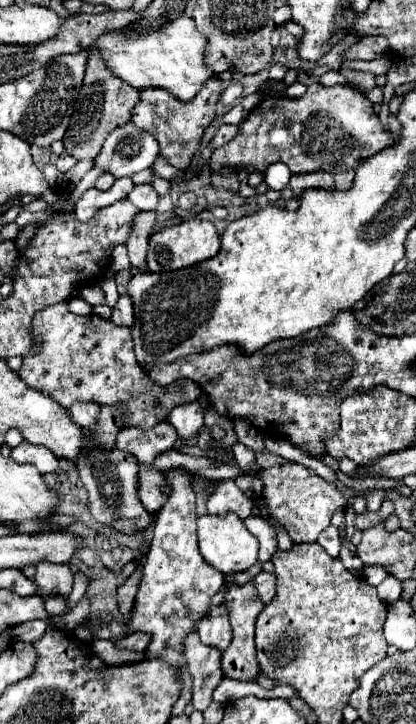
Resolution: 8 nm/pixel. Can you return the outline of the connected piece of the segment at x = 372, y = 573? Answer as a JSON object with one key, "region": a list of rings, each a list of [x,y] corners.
{"region":[[[366,566],[362,570],[362,578],[366,582],[370,582],[370,586],[378,586],[386,576],[388,576],[388,572],[384,568],[380,568],[380,566]]]}

